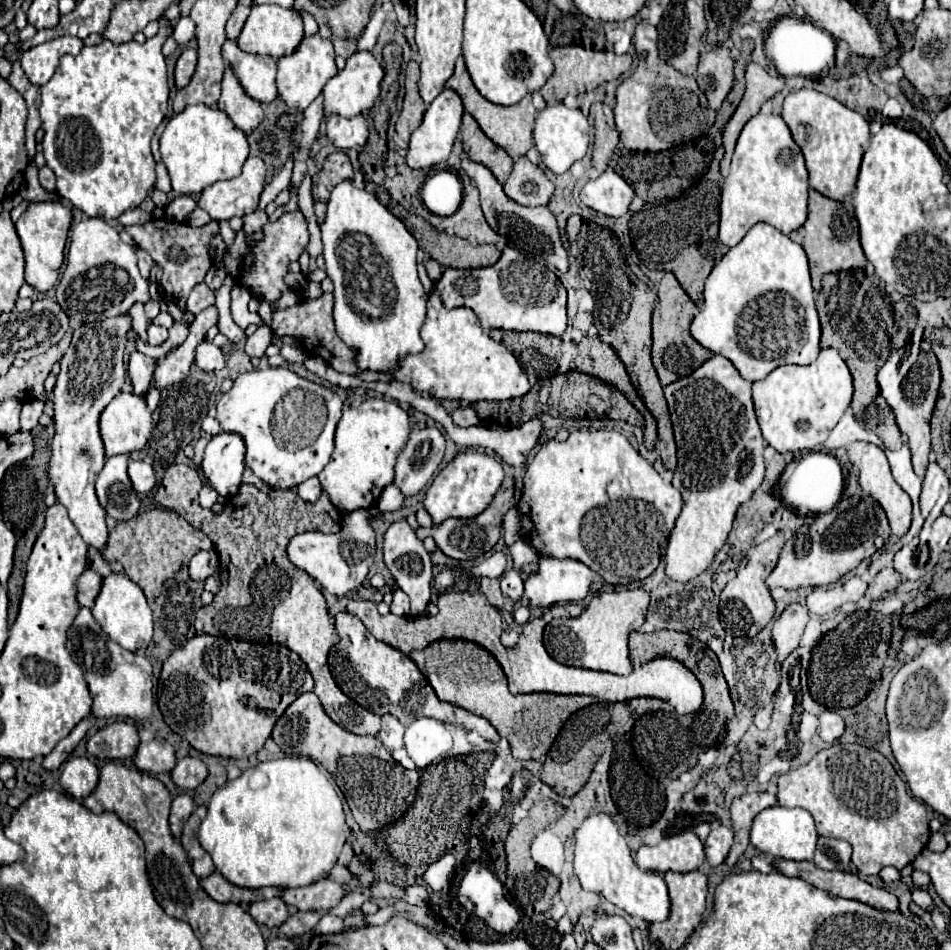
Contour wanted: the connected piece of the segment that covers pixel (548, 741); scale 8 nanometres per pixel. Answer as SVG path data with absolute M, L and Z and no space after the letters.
M440 639L440 641L434 641L422 651L412 651L410 659L418 665L418 669L424 673L424 677L430 681L430 685L434 687L440 701L452 703L456 707L462 707L462 709L466 709L470 713L476 713L476 715L488 719L496 727L500 737L508 739L514 759L538 759L538 761L542 761L546 757L550 745L554 743L558 731L562 729L564 721L572 713L576 713L578 709L598 701L596 697L586 697L586 695L564 695L564 697L556 697L556 693L512 695L508 691L508 685L506 685L506 675L504 675L500 663L494 659L494 655L490 651L486 651L484 647L480 647L478 643L464 641L464 639Z

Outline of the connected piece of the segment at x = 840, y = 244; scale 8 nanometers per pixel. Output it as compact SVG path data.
M810 189L810 201L808 201L808 221L790 233L790 239L800 243L808 255L810 261L810 273L812 273L812 287L820 289L820 279L826 273L846 271L846 269L862 269L866 267L866 257L860 247L858 237L858 221L854 217L854 207L850 203L842 203L828 199L814 189Z

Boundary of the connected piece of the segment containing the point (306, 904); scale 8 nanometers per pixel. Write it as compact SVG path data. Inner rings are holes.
M316 881L312 885L300 887L300 889L286 889L282 899L286 905L296 905L296 909L300 911L330 911L332 907L336 907L342 897L344 897L344 889L342 885L338 885L336 881Z

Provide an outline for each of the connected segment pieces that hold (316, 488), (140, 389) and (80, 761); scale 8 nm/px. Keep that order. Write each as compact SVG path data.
M312 477L312 479L304 481L302 485L298 485L298 487L296 487L296 491L298 491L300 499L314 503L314 501L318 501L318 497L322 495L322 485L320 485L318 477Z
M132 351L130 353L128 373L130 373L130 379L132 379L132 385L134 385L134 393L136 395L144 395L146 393L154 369L156 369L156 359L146 357L140 351Z
M72 757L64 763L60 785L76 799L86 799L98 785L98 767L86 757Z

